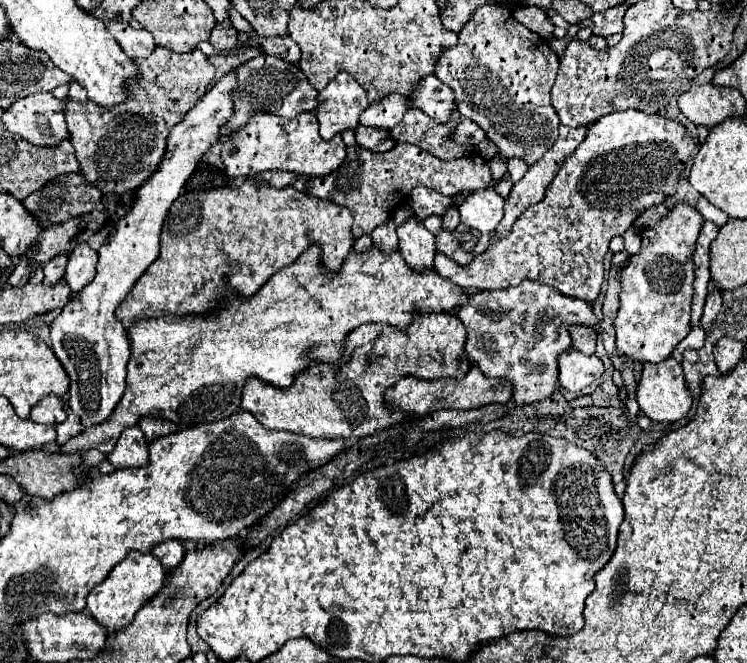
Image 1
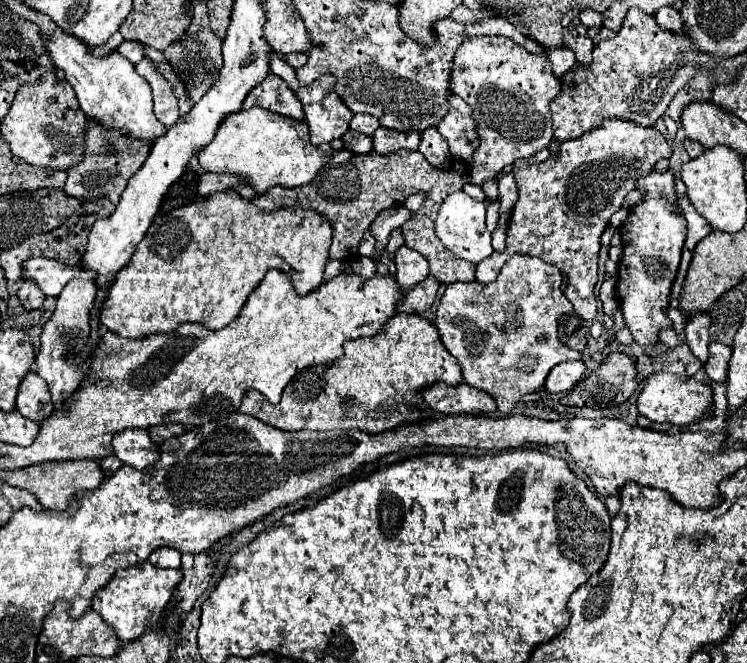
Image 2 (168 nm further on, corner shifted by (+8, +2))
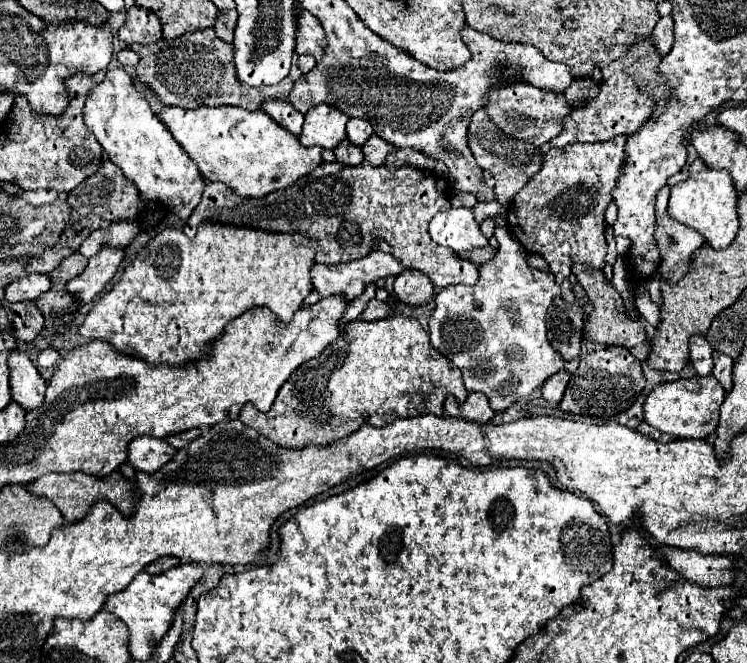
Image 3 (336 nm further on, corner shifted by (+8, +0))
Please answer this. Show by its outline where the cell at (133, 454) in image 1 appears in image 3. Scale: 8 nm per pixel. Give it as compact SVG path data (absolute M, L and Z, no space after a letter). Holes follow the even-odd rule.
M138 437L128 447L128 463L136 471L156 473L162 465L166 465L176 455L176 449L170 447L164 439L156 437Z

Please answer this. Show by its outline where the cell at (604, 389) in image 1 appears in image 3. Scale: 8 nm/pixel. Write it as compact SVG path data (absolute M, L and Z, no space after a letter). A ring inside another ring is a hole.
M608 347L586 353L580 357L578 369L572 373L564 399L560 401L560 409L586 417L612 417L622 413L634 405L638 395L642 393L646 379L642 375L640 361L624 347Z

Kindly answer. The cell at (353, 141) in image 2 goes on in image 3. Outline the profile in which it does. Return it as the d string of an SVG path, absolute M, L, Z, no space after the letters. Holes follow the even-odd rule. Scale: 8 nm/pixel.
M344 139L336 149L334 149L334 155L336 155L336 161L342 163L342 165L348 165L348 167L356 167L364 161L362 157L362 149L356 147L356 145L350 145L348 139Z

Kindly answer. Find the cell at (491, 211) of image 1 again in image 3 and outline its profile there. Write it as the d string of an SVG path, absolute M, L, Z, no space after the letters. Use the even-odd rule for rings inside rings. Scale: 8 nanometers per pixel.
M450 207L448 211L434 215L428 231L434 243L456 253L488 245L478 223L474 221L472 211L466 207Z

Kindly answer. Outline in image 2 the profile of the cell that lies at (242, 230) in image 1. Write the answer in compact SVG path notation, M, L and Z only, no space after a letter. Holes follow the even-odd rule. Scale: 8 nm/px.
M236 191L214 193L196 203L158 215L152 221L146 237L138 245L134 261L130 261L130 267L124 273L120 273L114 285L110 287L108 299L100 313L100 323L128 339L140 339L152 333L170 333L180 323L188 321L202 323L208 329L222 329L240 313L252 289L258 287L266 271L272 267L290 271L296 291L300 295L306 295L308 291L316 289L324 277L330 245L332 225L314 209L276 209L272 213L264 213Z

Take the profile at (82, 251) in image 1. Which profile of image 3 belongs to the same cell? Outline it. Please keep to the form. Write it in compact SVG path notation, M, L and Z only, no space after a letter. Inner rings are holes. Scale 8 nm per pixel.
M32 273L22 277L20 281L12 281L4 289L4 297L8 303L18 303L18 301L34 301L38 295L46 293L50 289L50 277L42 273Z

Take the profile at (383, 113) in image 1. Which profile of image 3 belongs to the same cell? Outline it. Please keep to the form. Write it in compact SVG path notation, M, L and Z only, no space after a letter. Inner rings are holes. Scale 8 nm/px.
M350 119L348 121L348 139L350 139L350 143L362 147L372 133L374 133L372 125L366 119Z

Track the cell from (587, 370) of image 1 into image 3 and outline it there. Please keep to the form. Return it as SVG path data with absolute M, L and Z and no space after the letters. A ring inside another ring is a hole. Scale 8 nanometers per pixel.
M558 371L550 379L546 379L546 383L542 387L542 397L550 403L560 403L564 389L568 385L568 379L570 379L570 373L566 373L566 371Z

